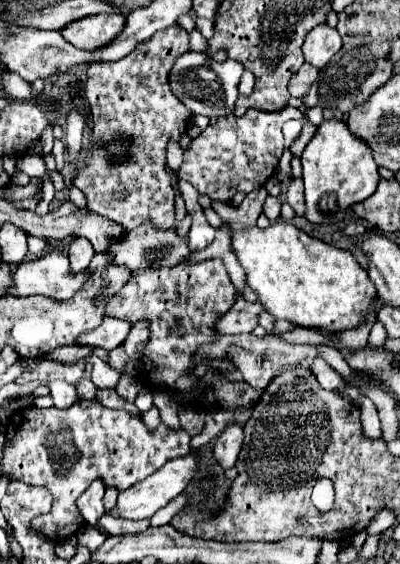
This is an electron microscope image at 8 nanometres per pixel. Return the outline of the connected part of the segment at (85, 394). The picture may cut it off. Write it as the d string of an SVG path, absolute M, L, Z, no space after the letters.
M79 378L79 382L75 382L75 390L79 398L95 398L97 386L89 378Z

